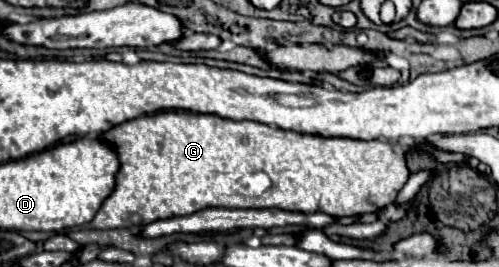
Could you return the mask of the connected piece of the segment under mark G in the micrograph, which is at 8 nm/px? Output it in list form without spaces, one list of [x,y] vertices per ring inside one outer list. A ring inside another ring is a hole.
[[[161,111],[125,121],[103,137],[117,147],[121,171],[115,191],[89,223],[95,229],[141,227],[207,207],[275,207],[351,217],[389,205],[409,179],[405,155],[387,141],[307,135],[255,121],[231,121],[219,115]],[[257,171],[271,175],[271,187],[253,197],[245,191],[245,177]]]

